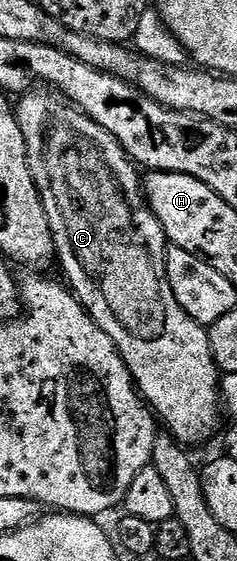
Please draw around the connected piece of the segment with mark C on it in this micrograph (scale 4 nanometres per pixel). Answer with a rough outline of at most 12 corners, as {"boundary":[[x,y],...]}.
{"boundary":[[17,100],[57,264],[180,444],[215,436],[208,329],[127,151]]}

